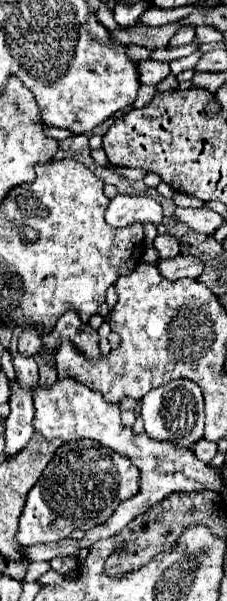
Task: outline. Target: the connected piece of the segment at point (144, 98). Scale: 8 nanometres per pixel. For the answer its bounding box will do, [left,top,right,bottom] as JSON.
[135,86,157,108]

